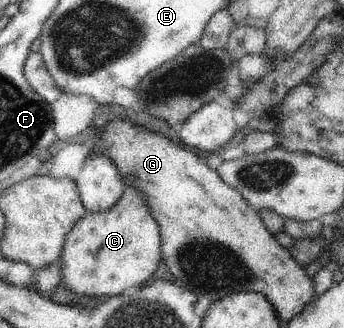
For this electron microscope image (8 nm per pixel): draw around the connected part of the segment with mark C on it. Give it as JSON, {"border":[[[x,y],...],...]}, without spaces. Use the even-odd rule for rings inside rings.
{"border":[[[133,185],[124,187],[123,197],[107,211],[84,215],[68,233],[63,249],[59,254],[61,281],[67,290],[74,294],[86,294],[101,299],[102,296],[118,296],[141,288],[158,270],[161,255],[161,234],[158,223],[149,212],[147,203],[139,189]]]}

